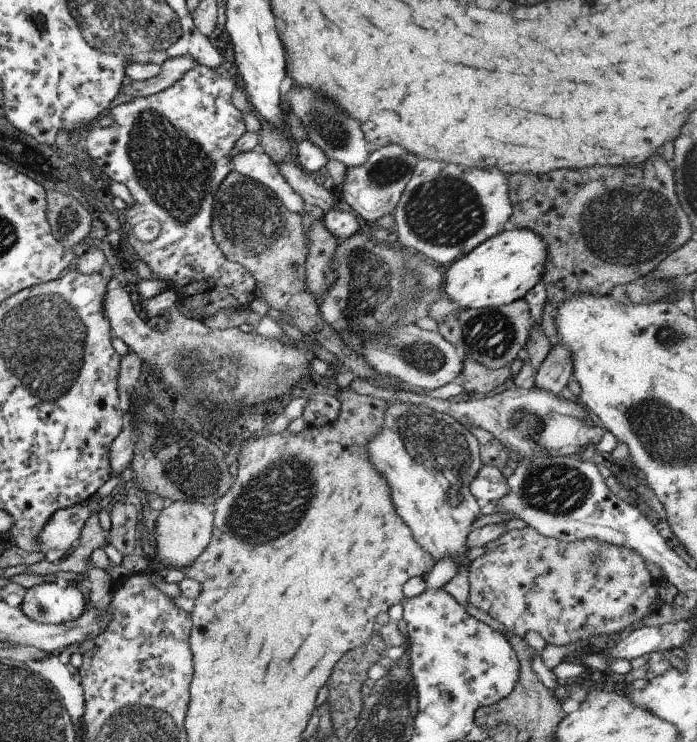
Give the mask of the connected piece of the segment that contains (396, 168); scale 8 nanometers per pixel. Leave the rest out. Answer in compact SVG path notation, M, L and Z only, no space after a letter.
M395 144L372 149L363 166L345 168L344 179L338 191L339 198L343 198L362 222L375 222L385 214L392 214L401 192L411 178L415 162L417 158L413 154Z

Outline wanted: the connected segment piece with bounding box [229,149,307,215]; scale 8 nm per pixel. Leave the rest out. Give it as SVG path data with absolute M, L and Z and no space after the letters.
M252 149L235 154L230 159L229 165L233 171L237 171L245 178L263 184L274 196L277 196L279 202L289 212L301 215L307 210L307 205L301 200L301 196L285 182L280 172L277 172L276 164L261 150Z

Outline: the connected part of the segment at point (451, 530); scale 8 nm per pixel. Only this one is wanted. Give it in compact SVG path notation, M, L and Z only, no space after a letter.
M401 402L395 404L388 403L387 410L385 410L385 414L383 414L381 430L379 430L379 432L367 442L365 452L367 452L367 458L369 458L369 462L373 464L375 472L377 472L379 476L385 478L385 482L387 482L387 486L389 486L389 496L391 496L393 508L395 508L397 516L403 520L403 524L411 530L411 536L413 536L413 540L417 542L417 546L419 546L421 550L425 550L425 552L433 558L433 562L439 562L441 558L451 556L451 558L455 560L455 564L457 564L457 570L459 570L459 568L463 566L463 560L466 558L465 554L469 551L469 548L467 548L465 544L467 544L467 534L471 532L470 526L481 516L479 509L482 504L473 498L473 495L469 492L469 482L477 476L477 470L479 470L482 465L481 460L479 460L477 439L462 424L459 424L459 422L453 420L453 418L447 416L445 413L438 413L434 410L429 410L427 406L417 406Z

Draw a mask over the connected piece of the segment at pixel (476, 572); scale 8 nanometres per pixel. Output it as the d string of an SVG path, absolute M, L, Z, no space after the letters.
M525 527L505 531L484 547L485 552L469 565L467 604L483 610L505 626L511 635L519 638L523 638L528 631L534 631L543 638L545 644L553 646L603 635L617 639L616 635L621 631L626 629L629 632L633 623L638 623L662 605L657 596L659 582L649 575L643 558L623 546L617 547L595 538L559 541Z

